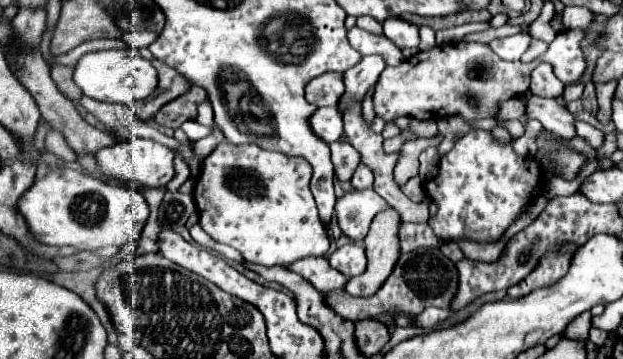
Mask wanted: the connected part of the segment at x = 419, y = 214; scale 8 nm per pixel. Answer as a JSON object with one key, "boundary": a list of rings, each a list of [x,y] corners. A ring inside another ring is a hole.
{"boundary":[[[358,101],[352,103],[352,105],[348,105],[346,111],[344,111],[344,135],[348,137],[348,143],[350,143],[354,149],[360,151],[362,161],[374,171],[374,177],[376,177],[376,179],[374,179],[374,191],[378,191],[378,195],[382,195],[390,207],[394,207],[394,209],[400,211],[402,221],[426,223],[428,217],[430,217],[428,205],[426,205],[426,203],[422,203],[422,205],[412,203],[412,201],[400,191],[400,187],[394,183],[394,175],[392,175],[392,173],[394,173],[394,167],[396,167],[396,163],[398,163],[400,151],[398,151],[398,153],[384,153],[384,149],[382,149],[384,137],[378,135],[378,133],[374,133],[374,131],[370,129],[370,123],[362,117],[362,103],[358,103]]]}

